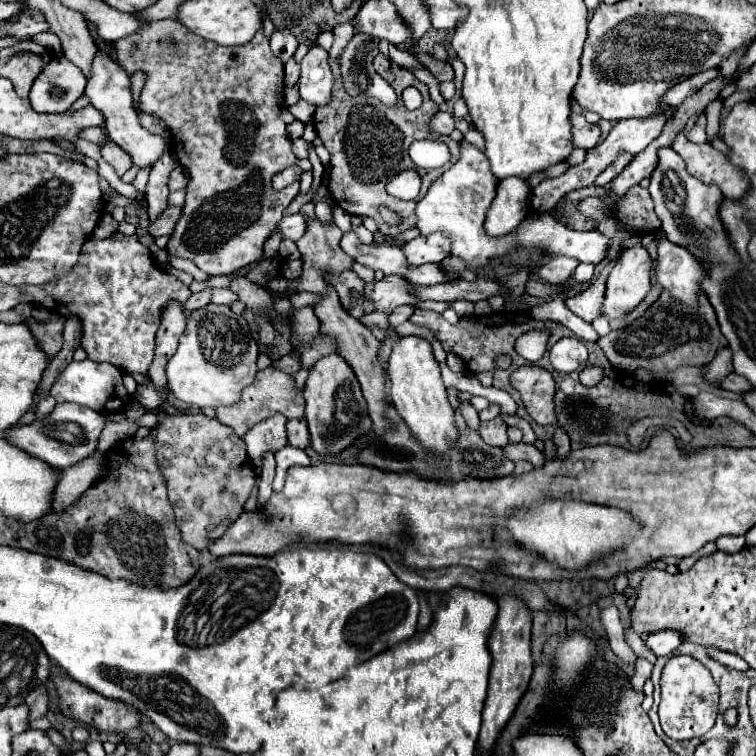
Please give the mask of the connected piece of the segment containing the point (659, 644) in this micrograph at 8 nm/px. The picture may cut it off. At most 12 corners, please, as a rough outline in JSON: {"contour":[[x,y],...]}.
{"contour":[[674,630],[650,634],[644,644],[666,656],[684,642]]}

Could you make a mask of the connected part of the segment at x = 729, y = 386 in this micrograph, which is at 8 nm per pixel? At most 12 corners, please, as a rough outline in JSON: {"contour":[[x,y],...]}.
{"contour":[[730,374],[720,382],[722,390],[744,394],[752,388],[744,376]]}

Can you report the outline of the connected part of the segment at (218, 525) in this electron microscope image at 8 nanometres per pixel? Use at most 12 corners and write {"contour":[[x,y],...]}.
{"contour":[[170,414],[156,460],[182,540],[206,550],[256,486],[244,440]]}

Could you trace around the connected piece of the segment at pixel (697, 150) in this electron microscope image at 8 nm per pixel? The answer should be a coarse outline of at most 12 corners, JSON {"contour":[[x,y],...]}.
{"contour":[[680,132],[672,148],[688,172],[720,186],[730,200],[748,192],[748,176],[710,144]]}

